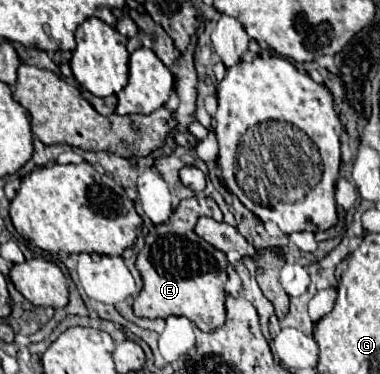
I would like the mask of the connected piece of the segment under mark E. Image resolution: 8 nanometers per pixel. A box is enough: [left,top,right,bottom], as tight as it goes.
[133,197,229,333]

